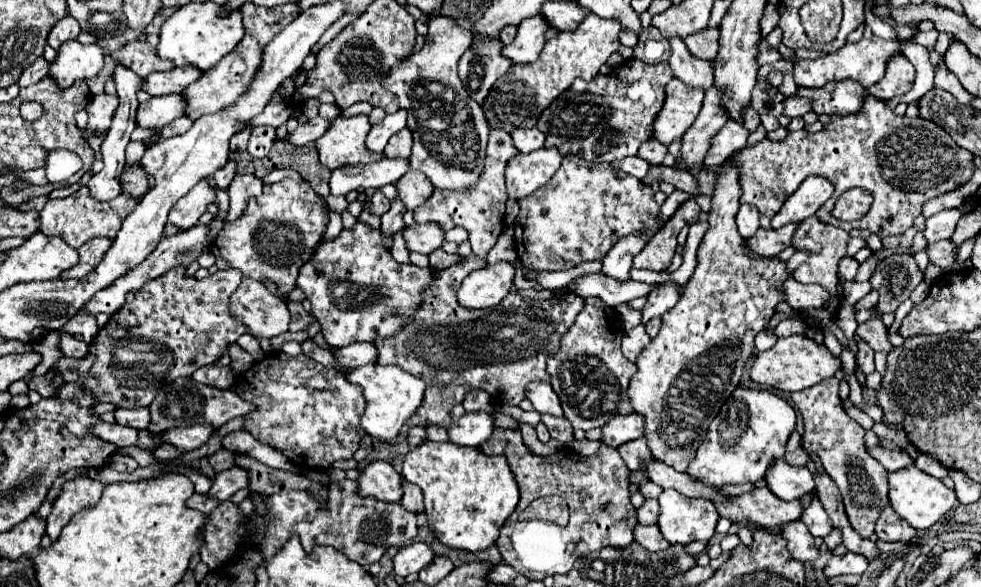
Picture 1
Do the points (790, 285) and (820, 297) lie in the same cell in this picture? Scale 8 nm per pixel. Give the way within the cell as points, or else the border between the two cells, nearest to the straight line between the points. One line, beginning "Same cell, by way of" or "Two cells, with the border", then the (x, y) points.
Same cell, by way of (810, 297)

